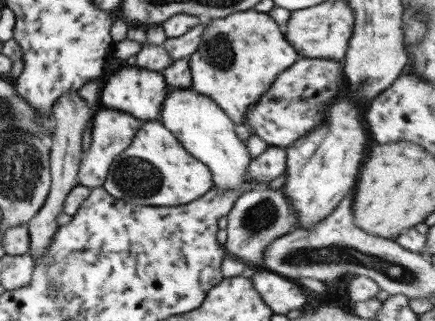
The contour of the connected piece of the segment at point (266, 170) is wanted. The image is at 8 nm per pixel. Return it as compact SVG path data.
M278 146L268 148L250 163L250 179L261 186L267 186L270 180L278 179L286 172L286 152Z

